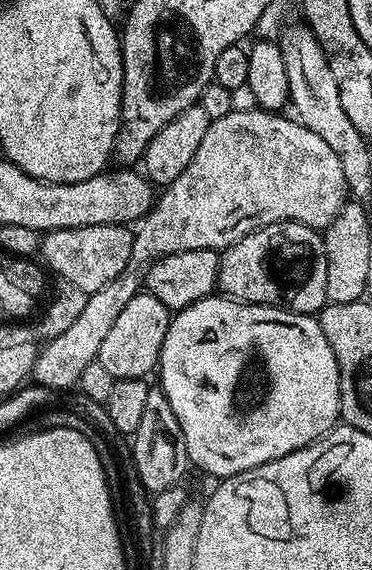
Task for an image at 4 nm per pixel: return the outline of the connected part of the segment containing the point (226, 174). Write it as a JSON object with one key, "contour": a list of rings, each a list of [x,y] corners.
{"contour":[[[261,108],[232,109],[229,115],[221,115],[212,120],[209,131],[205,131],[205,139],[201,139],[201,147],[197,147],[197,155],[189,159],[189,167],[173,179],[158,194],[150,211],[134,226],[133,251],[127,270],[117,279],[105,283],[101,291],[87,294],[87,302],[67,330],[48,340],[35,354],[35,365],[31,368],[34,384],[44,385],[49,390],[67,389],[71,391],[78,386],[81,373],[85,367],[97,361],[101,351],[101,343],[105,343],[113,322],[121,310],[129,304],[141,291],[141,273],[157,259],[165,255],[177,255],[181,251],[205,251],[214,249],[222,251],[233,243],[237,243],[245,235],[266,225],[278,221],[296,221],[320,231],[327,228],[341,211],[341,207],[349,200],[349,190],[345,171],[341,169],[341,159],[309,127],[305,127],[297,119],[282,117],[279,111],[268,111]]]}

